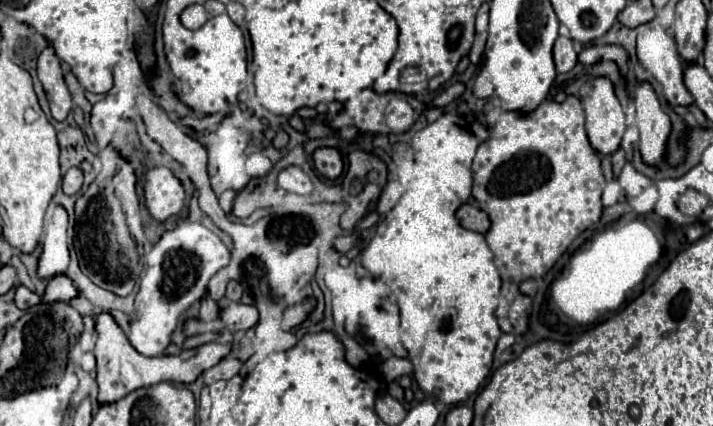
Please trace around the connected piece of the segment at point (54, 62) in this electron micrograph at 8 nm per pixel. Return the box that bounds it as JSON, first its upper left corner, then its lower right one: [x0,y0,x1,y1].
[38,47,72,121]

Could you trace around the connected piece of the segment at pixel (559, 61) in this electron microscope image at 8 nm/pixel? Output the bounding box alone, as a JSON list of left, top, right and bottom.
[554,37,578,73]

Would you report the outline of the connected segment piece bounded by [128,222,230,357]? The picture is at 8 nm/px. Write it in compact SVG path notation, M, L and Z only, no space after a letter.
M185 222L162 233L160 241L146 257L146 273L136 293L134 313L130 317L128 341L146 357L160 357L170 345L178 317L198 299L206 295L208 279L230 261L230 249L204 225Z

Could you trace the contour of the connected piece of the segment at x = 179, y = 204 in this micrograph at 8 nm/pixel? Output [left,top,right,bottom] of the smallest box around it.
[144,167,185,221]

